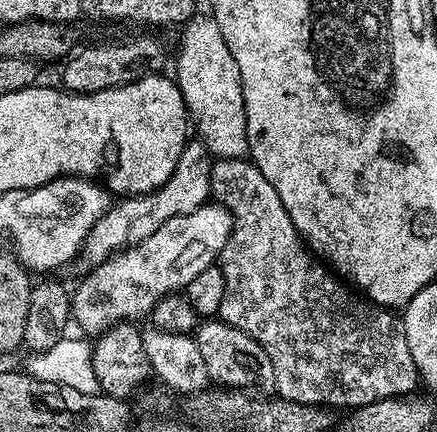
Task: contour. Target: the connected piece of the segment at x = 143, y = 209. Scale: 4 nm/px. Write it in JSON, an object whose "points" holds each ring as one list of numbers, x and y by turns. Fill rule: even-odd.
{"points":[[190,139,183,154,179,154,179,162,166,184,145,196,118,199,105,212,105,216,99,218,95,226,91,226,91,234,87,234,79,253,80,263,85,263,84,267,89,270,97,268,114,254,124,252,127,248,135,248,139,242,143,242,143,238,151,238,151,234,155,234,155,230,159,230,163,222,171,222,171,218,191,214,195,209,203,207,210,199,209,187,213,165,214,161,207,146,201,143,200,139]]}

